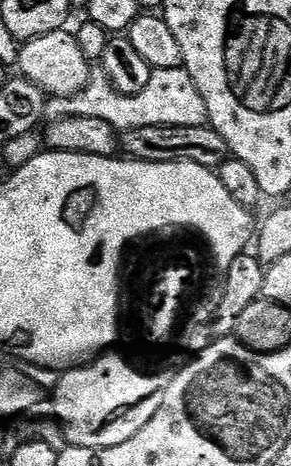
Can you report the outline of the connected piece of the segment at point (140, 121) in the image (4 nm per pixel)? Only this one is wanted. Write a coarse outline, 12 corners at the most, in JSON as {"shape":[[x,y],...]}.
{"shape":[[101,68],[50,98],[47,119],[93,116],[119,132],[207,125],[185,68],[153,71],[121,94]]}

